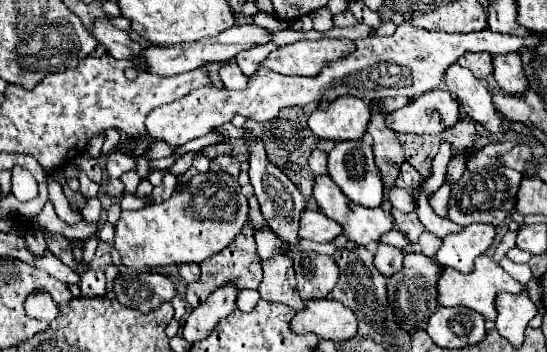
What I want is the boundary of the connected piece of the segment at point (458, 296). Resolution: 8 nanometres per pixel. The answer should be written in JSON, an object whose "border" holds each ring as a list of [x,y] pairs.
{"border":[[[481,255],[475,261],[475,271],[471,273],[459,273],[455,269],[443,269],[441,277],[439,277],[439,303],[443,307],[469,307],[477,313],[481,313],[487,321],[493,321],[497,317],[497,309],[495,309],[495,297],[501,291],[519,295],[523,293],[523,285],[519,281],[515,281],[499,263],[495,263],[495,259],[491,255]]]}

